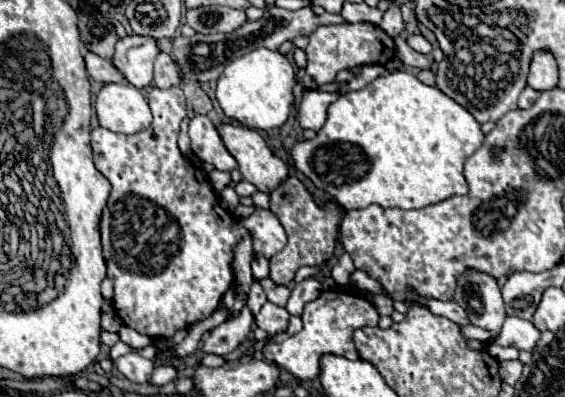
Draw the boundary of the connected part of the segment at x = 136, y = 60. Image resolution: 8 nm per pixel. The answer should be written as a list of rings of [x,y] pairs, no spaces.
[[[127,35],[115,47],[113,65],[125,75],[125,79],[137,87],[145,89],[153,81],[153,61],[159,53],[155,37]]]

